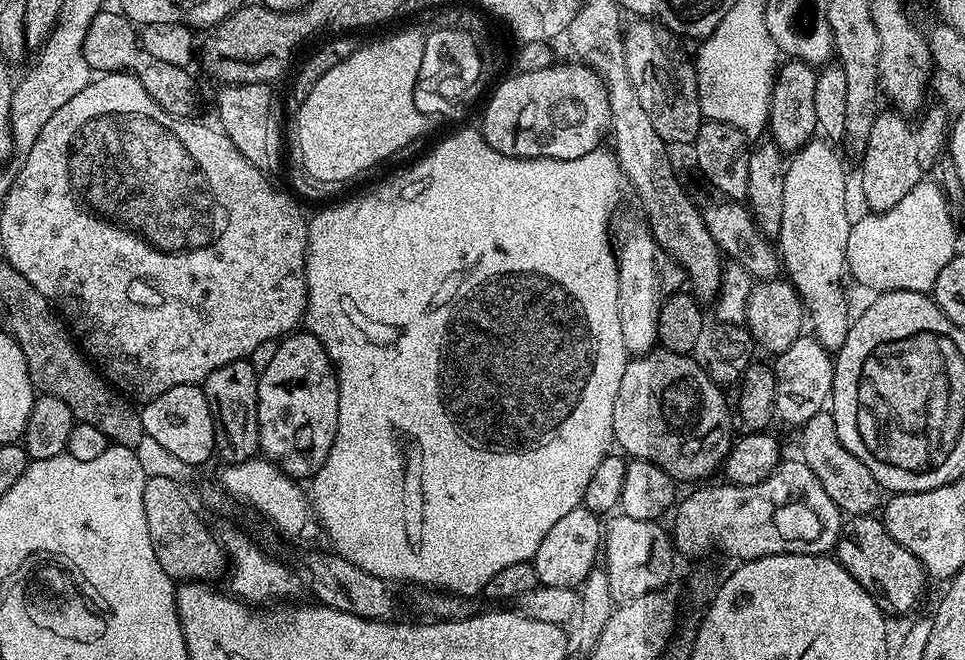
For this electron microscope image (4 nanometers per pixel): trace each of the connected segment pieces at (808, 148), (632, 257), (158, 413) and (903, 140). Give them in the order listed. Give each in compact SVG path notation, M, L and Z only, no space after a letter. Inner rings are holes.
M813 138L806 146L791 153L784 170L782 186L782 222L778 233L778 255L787 279L798 291L803 307L806 309L806 320L812 328L811 335L829 352L839 352L842 342L846 342L850 315L848 300L840 289L840 279L846 276L846 242L850 238L853 221L848 220L848 176L844 173L844 164L832 148L833 145L824 138Z
M628 216L614 230L614 248L618 253L618 322L622 322L622 342L629 357L644 356L657 347L658 314L664 298L685 287L686 277L680 264L658 246L643 219Z
M201 385L174 386L174 390L166 390L166 394L158 394L158 398L147 401L139 413L144 434L154 438L175 457L193 466L213 459L216 450L214 418L210 414L210 402L206 402L206 394Z
M943 107L930 108L919 117L921 120L917 124L907 124L904 121L907 119L896 110L880 110L876 113L865 148L859 157L860 192L871 211L885 212L890 210L890 206L902 202L902 198L906 198L906 194L910 194L910 190L914 190L914 186L918 186L926 174L933 171L933 164L945 151L949 117L944 117Z

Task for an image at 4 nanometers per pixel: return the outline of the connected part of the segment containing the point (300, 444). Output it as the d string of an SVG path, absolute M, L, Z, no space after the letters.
M296 330L283 337L274 350L274 358L270 358L270 366L262 369L258 376L256 413L260 452L293 480L311 481L316 472L322 470L322 462L326 462L326 454L330 454L330 446L334 446L334 438L338 430L339 397L340 391L332 359L326 354L322 342L318 342L316 335L307 330Z

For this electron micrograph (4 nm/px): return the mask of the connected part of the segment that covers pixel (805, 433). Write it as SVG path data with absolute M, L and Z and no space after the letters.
M825 410L814 414L814 418L803 424L799 432L799 459L803 460L806 466L810 466L810 470L814 470L818 482L822 482L822 490L830 494L830 498L839 506L841 513L849 517L873 515L882 504L880 484L874 478L874 474L870 474L870 470L866 470L866 466L858 462L858 458L854 458L854 454L850 454L846 446L842 446L838 438L838 426L834 426L831 411Z

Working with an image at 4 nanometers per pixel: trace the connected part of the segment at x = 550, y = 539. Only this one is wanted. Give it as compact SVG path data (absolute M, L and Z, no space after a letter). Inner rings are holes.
M586 507L570 510L542 538L542 546L538 546L534 557L536 573L540 583L546 586L562 586L579 589L590 570L597 567L598 557L602 552L602 520L601 517Z

